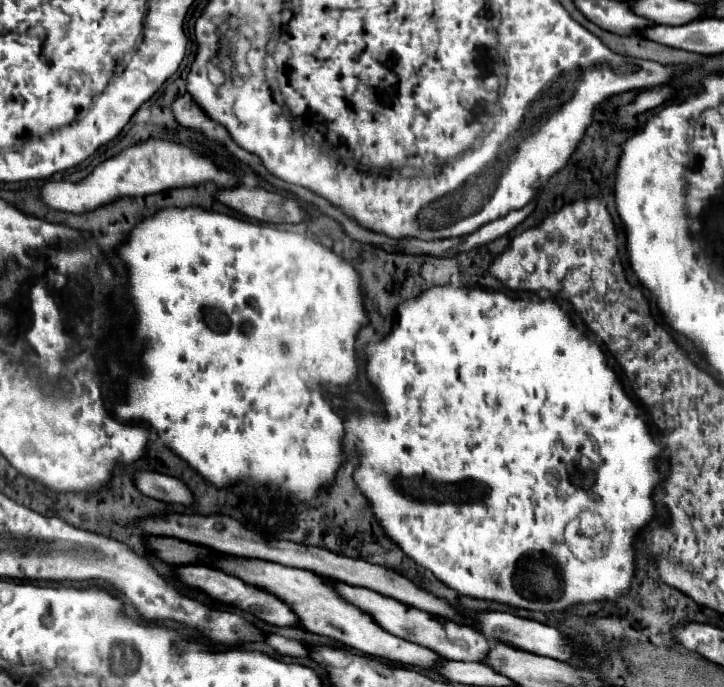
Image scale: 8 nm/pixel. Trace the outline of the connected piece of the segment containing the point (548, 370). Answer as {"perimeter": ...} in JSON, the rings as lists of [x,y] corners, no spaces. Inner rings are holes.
{"perimeter":[[[448,284],[448,286],[426,288],[424,292],[420,292],[420,296],[398,304],[396,314],[398,318],[390,334],[380,342],[366,344],[364,348],[368,358],[366,376],[376,390],[376,398],[368,400],[358,392],[350,392],[346,398],[334,398],[338,406],[348,408],[348,434],[360,458],[358,468],[354,472],[354,482],[362,492],[362,496],[368,500],[374,520],[382,526],[386,536],[392,542],[396,542],[408,558],[412,558],[422,568],[430,570],[442,584],[446,584],[448,588],[456,590],[462,596],[470,596],[478,600],[494,600],[514,608],[540,610],[540,612],[564,612],[570,606],[590,604],[590,602],[606,602],[606,600],[618,602],[624,594],[628,594],[638,574],[638,566],[634,558],[634,538],[656,518],[654,492],[656,492],[656,486],[660,484],[658,464],[662,456],[662,446],[652,434],[652,428],[648,424],[648,418],[640,410],[640,404],[624,390],[616,370],[608,364],[608,356],[602,352],[602,348],[596,342],[592,342],[582,328],[574,326],[570,314],[556,300],[550,300],[550,298],[522,300],[522,298],[512,298],[498,290],[464,288],[464,286]],[[576,460],[584,460],[584,462],[580,466],[572,466],[574,470],[570,470],[566,462],[576,462]],[[600,516],[608,522],[608,526],[612,528],[612,536],[616,538],[616,544],[612,544],[612,552],[606,552],[606,544],[610,542],[610,530]],[[530,552],[542,552],[560,566],[562,594],[558,600],[526,600],[516,592],[512,584],[516,562]]]}

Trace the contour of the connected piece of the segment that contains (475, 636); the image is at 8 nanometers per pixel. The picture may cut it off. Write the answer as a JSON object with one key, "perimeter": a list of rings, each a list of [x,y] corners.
{"perimeter":[[[340,584],[340,592],[344,592],[348,600],[352,600],[352,604],[360,604],[364,610],[372,612],[372,616],[376,616],[376,622],[384,630],[392,632],[394,636],[402,636],[408,642],[432,648],[434,652],[440,652],[440,656],[444,656],[446,660],[484,662],[490,652],[488,638],[474,628],[464,628],[464,624],[452,624],[452,620],[444,620],[440,616],[420,612],[418,608],[408,608],[406,604],[398,604],[396,600],[388,596],[380,596],[378,592],[372,592],[366,588],[352,588],[348,584]]]}

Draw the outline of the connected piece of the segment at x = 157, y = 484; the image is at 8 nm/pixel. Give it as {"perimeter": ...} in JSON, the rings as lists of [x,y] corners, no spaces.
{"perimeter":[[[138,472],[134,476],[134,482],[138,490],[150,498],[168,502],[168,504],[182,504],[182,506],[194,506],[194,496],[190,488],[172,476],[156,474],[156,472]]]}

